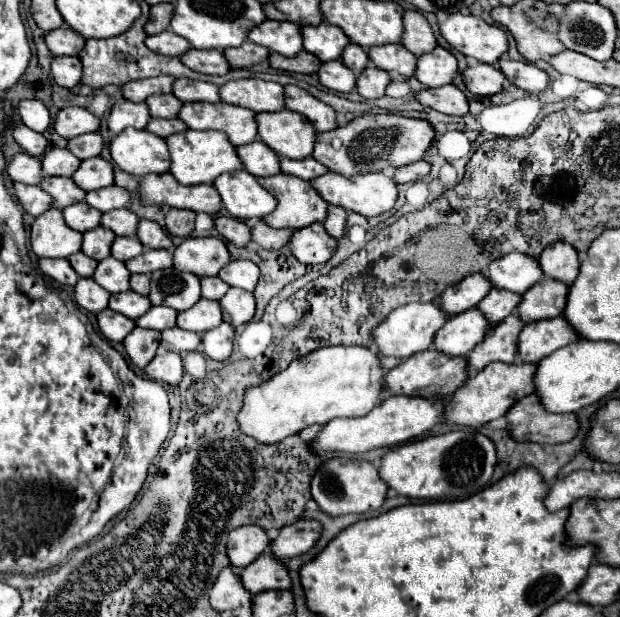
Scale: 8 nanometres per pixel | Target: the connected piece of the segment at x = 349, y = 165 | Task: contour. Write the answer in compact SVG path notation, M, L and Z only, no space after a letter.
M364 114L342 128L316 134L312 158L324 164L328 170L338 172L342 176L386 172L390 168L400 168L420 160L424 152L430 148L432 138L434 128L424 120L404 118L398 114Z

